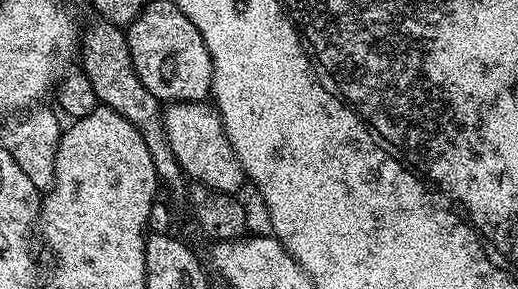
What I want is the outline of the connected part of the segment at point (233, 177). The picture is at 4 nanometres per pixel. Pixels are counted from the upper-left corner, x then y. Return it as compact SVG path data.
M212 102L171 103L164 108L164 113L167 139L171 141L171 149L179 161L181 170L185 172L186 176L188 176L193 183L202 183L216 191L228 191L230 193L240 192L240 187L243 185L246 186L245 170L242 169L239 157L227 137L225 126L221 120L221 114L217 112Z

